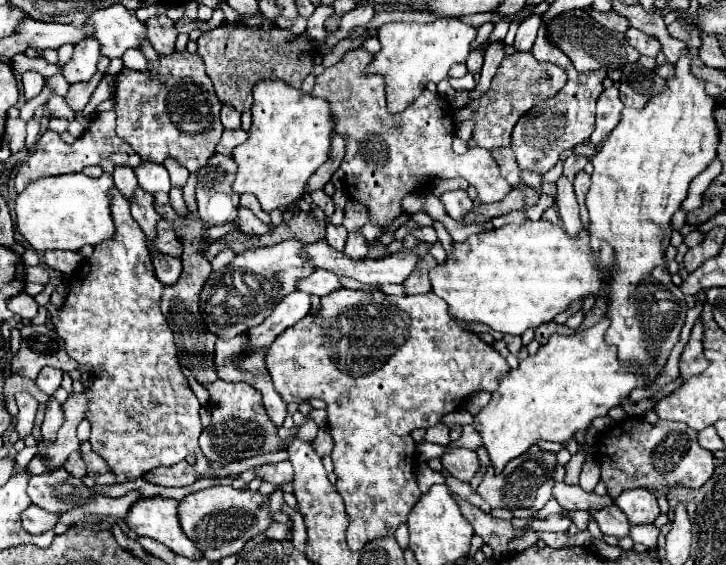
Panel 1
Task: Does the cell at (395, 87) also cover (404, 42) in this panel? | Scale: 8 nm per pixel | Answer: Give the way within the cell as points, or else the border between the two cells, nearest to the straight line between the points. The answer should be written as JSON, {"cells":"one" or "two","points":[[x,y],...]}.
{"cells":"one","points":[[405,74]]}

